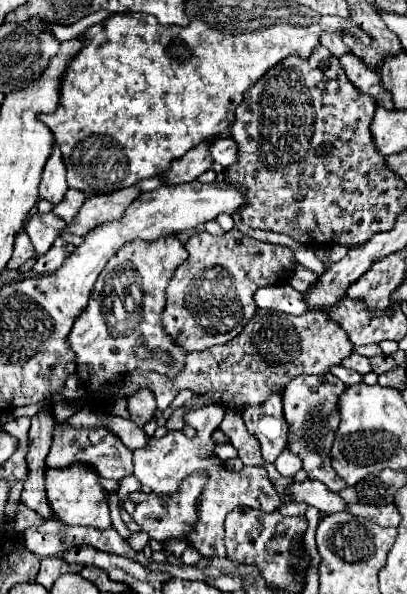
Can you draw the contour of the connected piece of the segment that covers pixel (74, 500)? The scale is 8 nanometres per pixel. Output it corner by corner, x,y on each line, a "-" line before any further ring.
69,466
63,470
47,468
45,472
45,490
49,506
55,514
55,518
63,524
81,524
81,526
93,526
93,528
107,528
111,526
109,518
109,506
105,498
105,490
99,484
99,476
91,474
85,466

